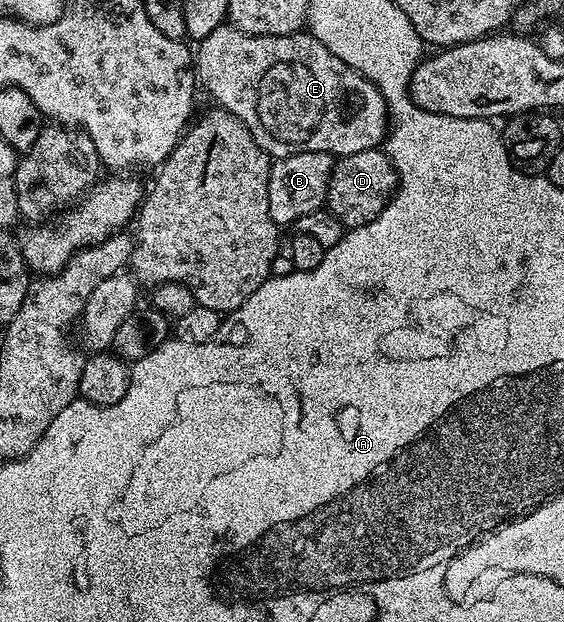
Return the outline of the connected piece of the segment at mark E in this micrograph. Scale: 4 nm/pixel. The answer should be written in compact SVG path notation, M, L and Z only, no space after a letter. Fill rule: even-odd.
M222 24L211 32L211 36L200 39L195 46L195 78L198 83L205 85L205 90L214 98L216 105L223 110L231 111L243 125L249 129L255 144L259 144L266 154L274 159L286 158L299 152L323 152L334 156L344 156L363 152L364 150L378 149L387 137L387 131L391 125L389 107L385 105L380 90L373 85L369 79L365 78L359 71L351 69L339 56L335 56L321 43L315 40L308 32L298 32L287 36L255 36L254 34L244 34L242 30L228 24Z

